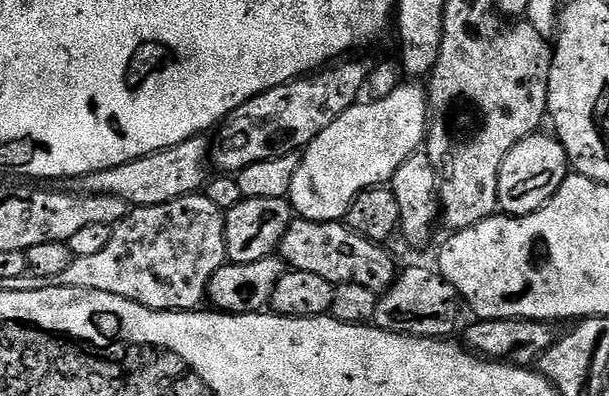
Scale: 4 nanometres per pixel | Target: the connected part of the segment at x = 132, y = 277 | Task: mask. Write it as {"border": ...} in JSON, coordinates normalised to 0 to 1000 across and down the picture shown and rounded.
{"border":[[[337,487],[305,490],[300,500],[292,500],[286,510],[276,515],[256,515],[255,520],[230,520],[215,528],[209,538],[202,561],[192,563],[186,573],[177,619],[163,641],[153,646],[138,646],[136,652],[123,652],[118,667],[112,667],[112,677],[102,694],[87,702],[87,720],[99,727],[131,727],[133,732],[149,732],[151,737],[177,737],[184,747],[197,747],[204,758],[217,758],[223,768],[230,768],[245,783],[269,783],[274,788],[319,788],[327,780],[330,763],[340,760],[345,737],[345,710],[348,697],[355,697],[355,687],[361,687],[361,677],[373,669],[371,619],[368,616],[368,556],[371,543],[361,525],[355,525],[355,515],[348,515],[348,505],[338,500]]]}

